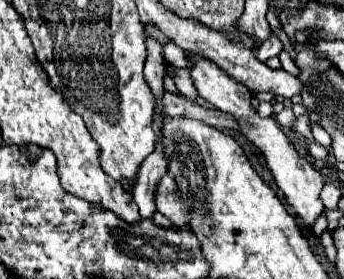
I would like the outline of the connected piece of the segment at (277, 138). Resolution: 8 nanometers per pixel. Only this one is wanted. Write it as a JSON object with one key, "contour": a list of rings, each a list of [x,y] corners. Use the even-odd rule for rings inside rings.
{"contour":[[[190,56],[190,60],[194,62],[190,74],[194,80],[194,86],[198,90],[198,94],[208,100],[210,104],[214,104],[218,110],[228,112],[234,116],[234,120],[238,122],[238,130],[256,146],[260,148],[262,156],[266,158],[268,170],[272,172],[274,182],[278,184],[278,188],[284,192],[286,200],[290,202],[290,206],[296,210],[296,214],[306,222],[306,224],[314,224],[314,220],[320,216],[320,212],[324,210],[324,204],[320,200],[320,190],[324,188],[324,176],[310,164],[306,162],[306,158],[302,158],[296,148],[292,146],[292,142],[288,140],[288,136],[282,132],[282,128],[276,124],[274,118],[262,118],[258,116],[256,108],[252,108],[252,96],[250,90],[236,82],[234,78],[230,78],[222,68],[216,68],[214,62],[202,58],[202,56]]]}

